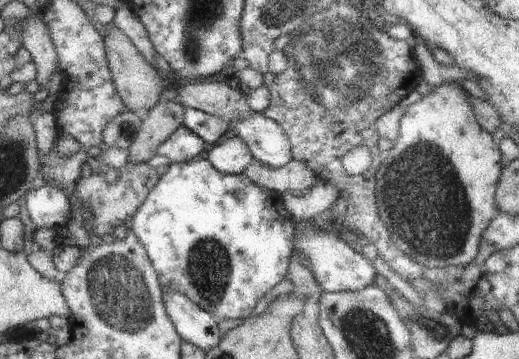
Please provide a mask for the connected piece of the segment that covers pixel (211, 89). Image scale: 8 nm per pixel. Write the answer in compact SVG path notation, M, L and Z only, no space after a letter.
M197 80L197 82L188 82L178 88L177 103L181 103L184 108L195 109L211 116L219 117L226 123L248 117L252 110L248 107L247 100L242 89L233 89L223 82L210 82L210 80Z

